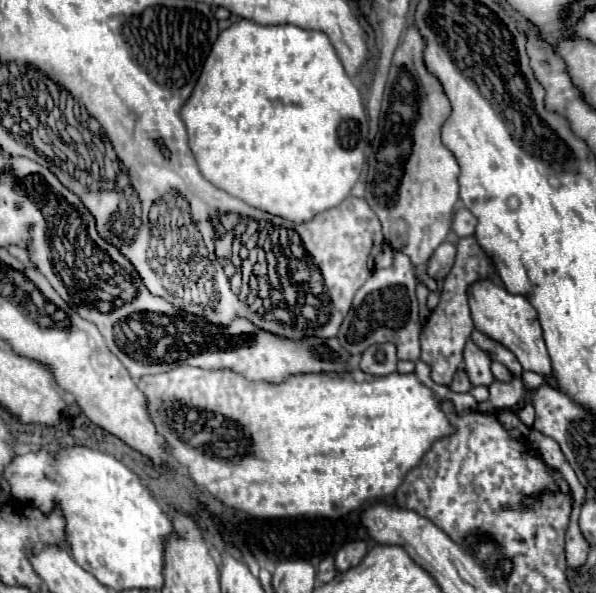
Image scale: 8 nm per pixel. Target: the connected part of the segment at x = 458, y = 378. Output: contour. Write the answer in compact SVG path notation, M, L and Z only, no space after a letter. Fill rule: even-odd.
M459 368L459 372L455 374L455 378L453 378L453 382L451 382L449 388L453 392L469 392L471 390L471 382L469 382L469 378L467 378L467 374L465 374L463 368Z

